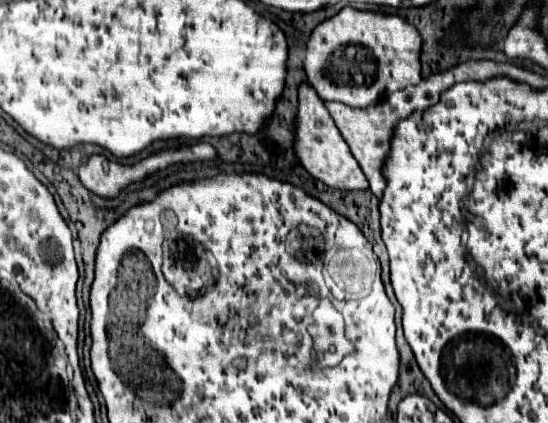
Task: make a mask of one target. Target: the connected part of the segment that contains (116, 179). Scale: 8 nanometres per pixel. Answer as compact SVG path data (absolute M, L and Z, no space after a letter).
M197 143L197 145L191 145L191 147L179 147L179 149L167 149L167 151L161 151L157 155L151 155L149 159L145 161L139 161L135 165L121 165L121 163L113 163L113 161L105 161L103 155L93 155L87 163L83 163L79 169L77 169L77 175L81 179L81 183L95 195L103 197L103 199L115 199L127 185L131 183L137 183L137 181L143 181L145 177L157 173L157 171L163 171L167 169L169 165L177 165L177 163L195 163L195 161L209 161L209 159L215 159L217 157L217 151L209 145L209 143Z

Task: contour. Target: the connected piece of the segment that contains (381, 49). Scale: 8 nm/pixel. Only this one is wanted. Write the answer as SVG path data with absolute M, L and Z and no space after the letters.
M343 7L337 15L325 19L313 29L307 41L305 73L309 83L319 91L319 95L325 101L341 101L349 107L365 109L373 101L385 99L391 93L405 89L407 85L417 85L421 81L421 51L423 51L423 39L419 31L399 15L385 15Z

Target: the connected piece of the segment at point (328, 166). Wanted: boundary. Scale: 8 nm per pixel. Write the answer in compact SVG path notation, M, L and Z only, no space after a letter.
M309 83L299 85L299 115L295 119L295 127L297 127L295 153L311 177L323 181L325 185L329 185L333 189L343 189L343 191L369 189L367 177L361 171L357 159L353 157L349 145L345 143L343 135L339 133L333 117L325 109L325 101L317 95L317 91L313 87L309 87Z

